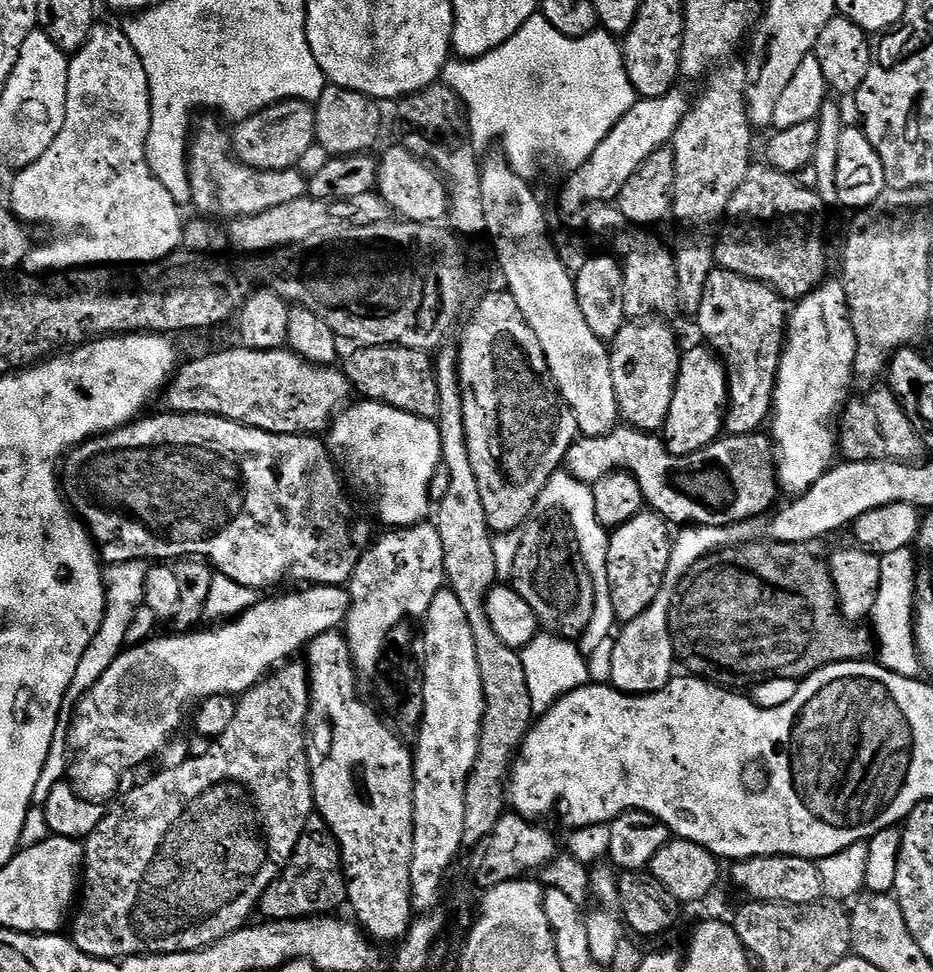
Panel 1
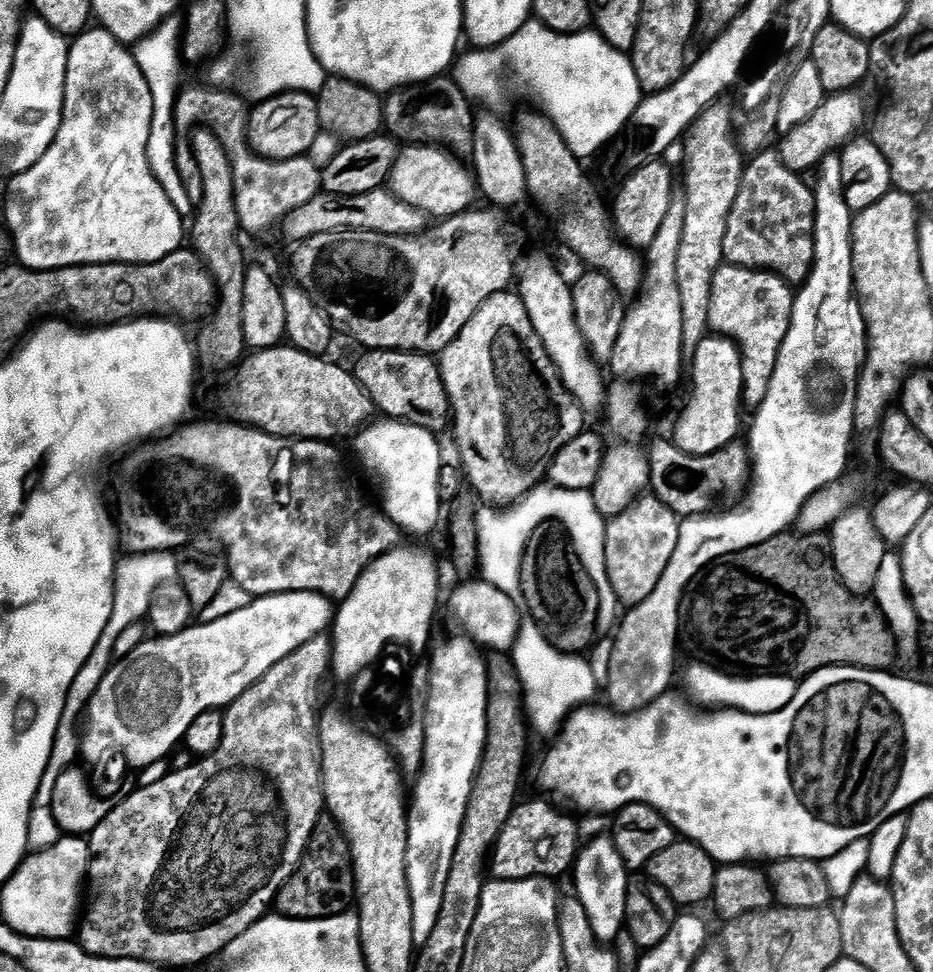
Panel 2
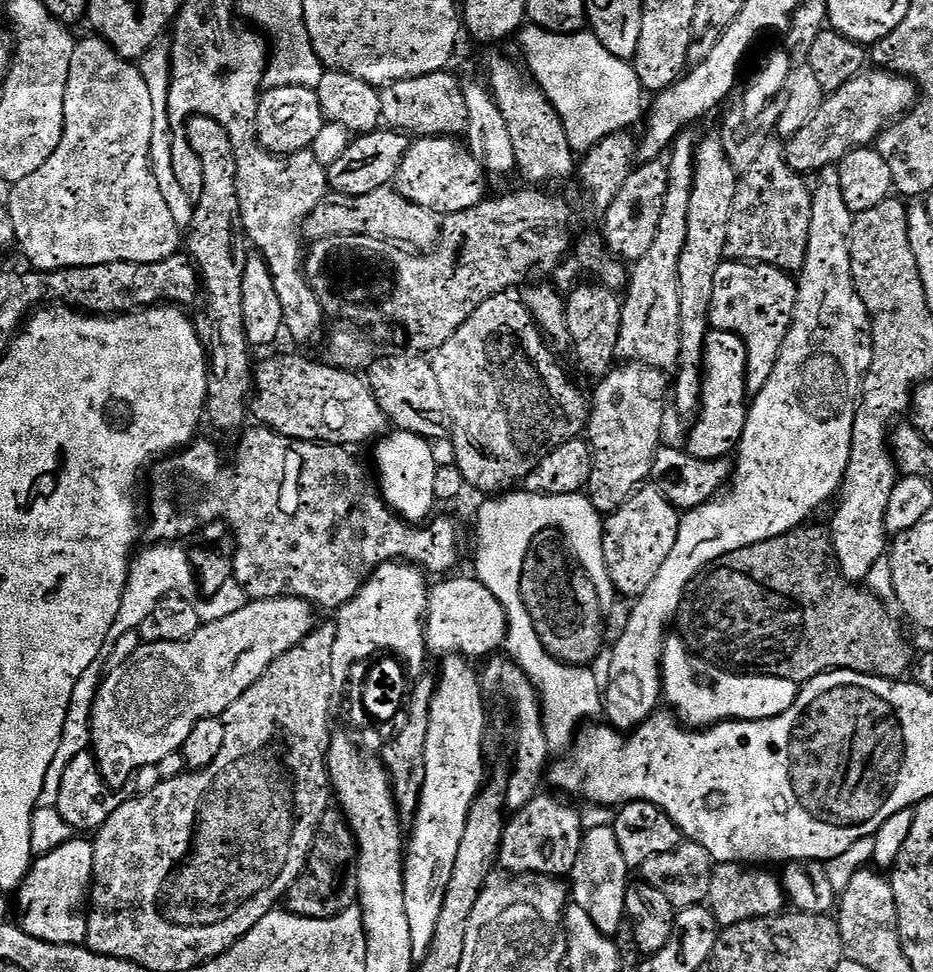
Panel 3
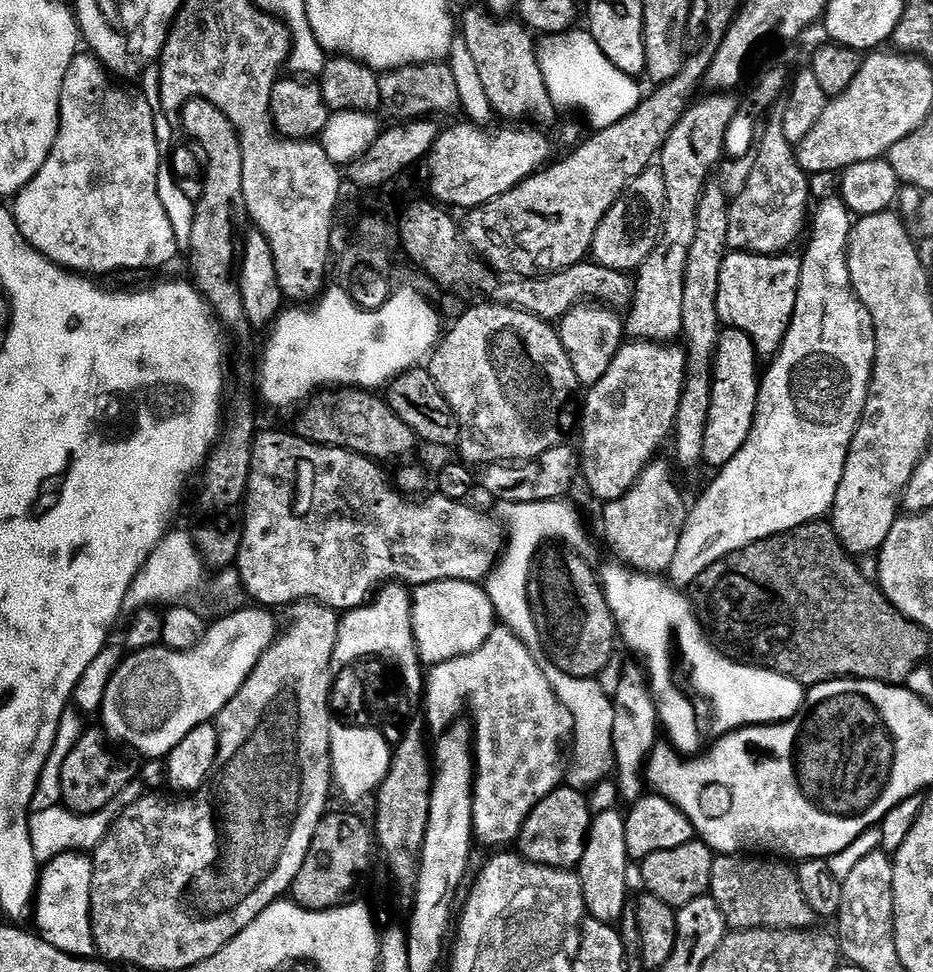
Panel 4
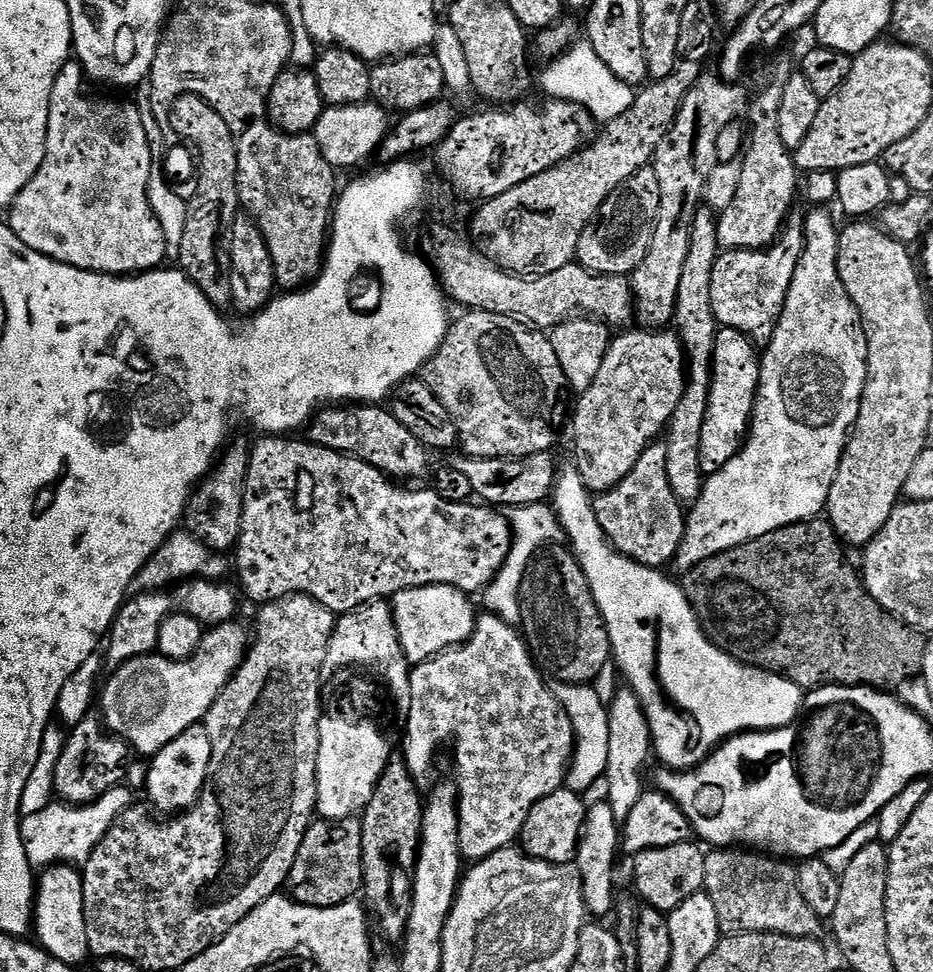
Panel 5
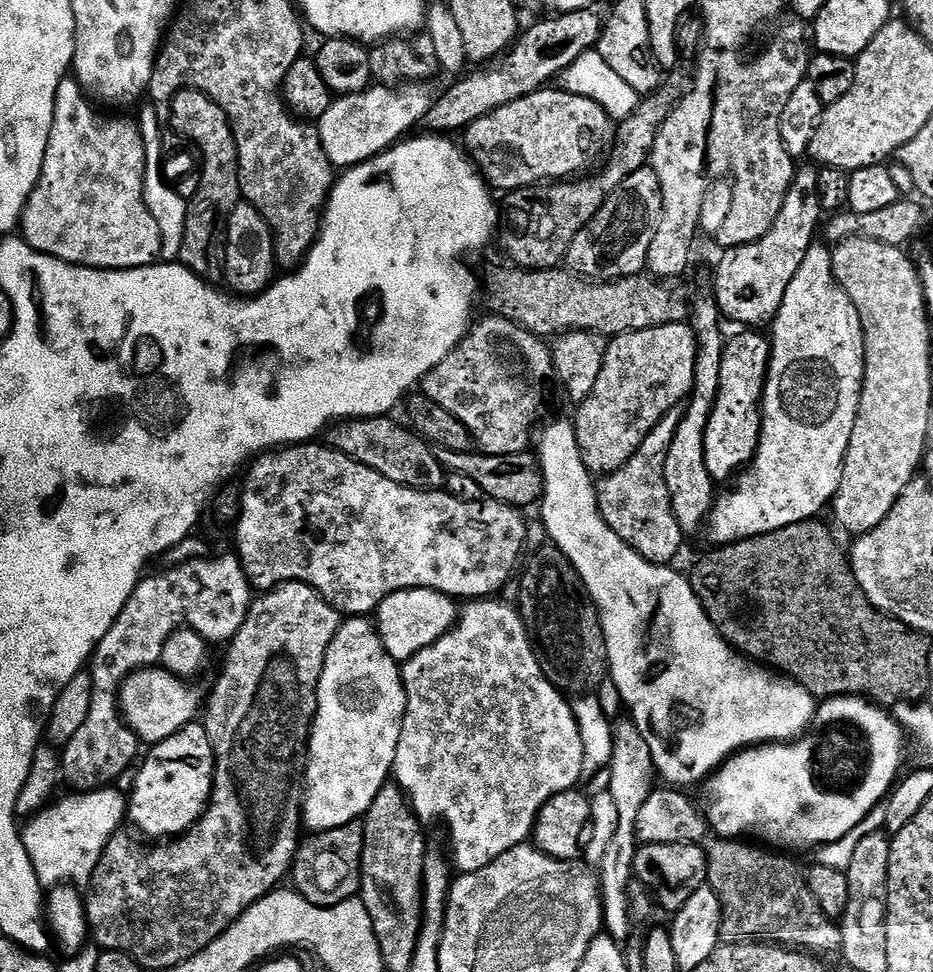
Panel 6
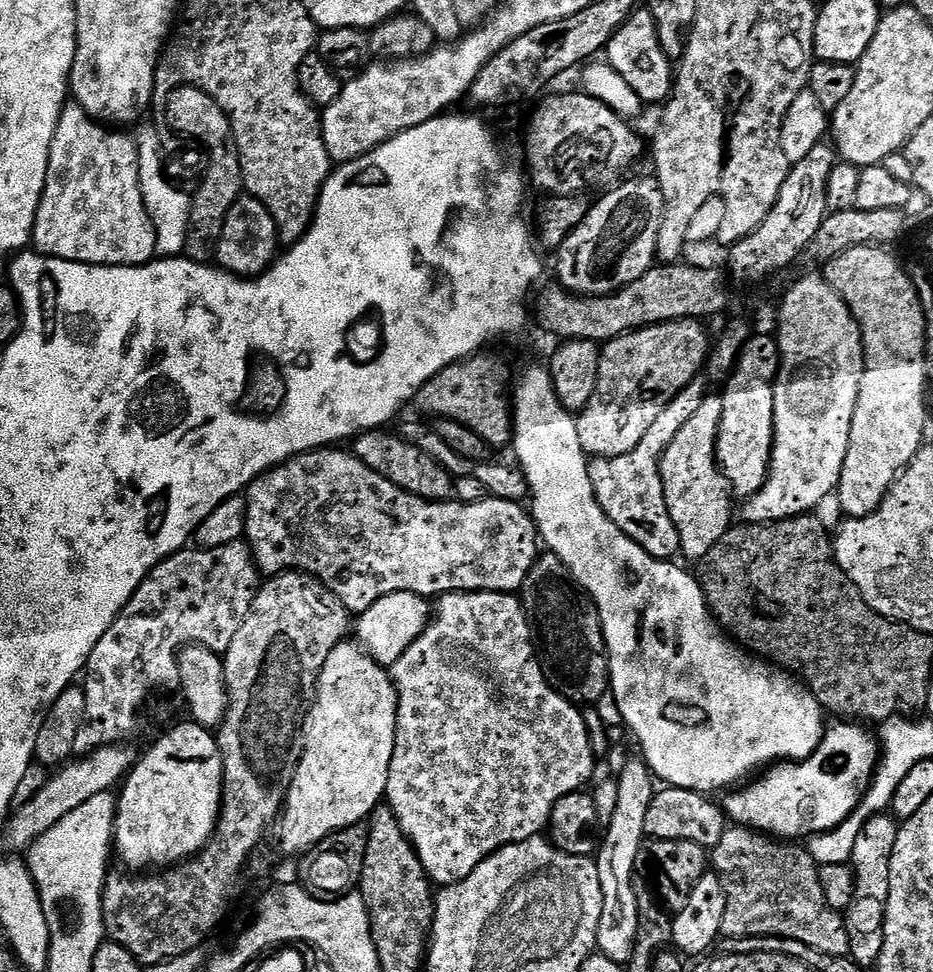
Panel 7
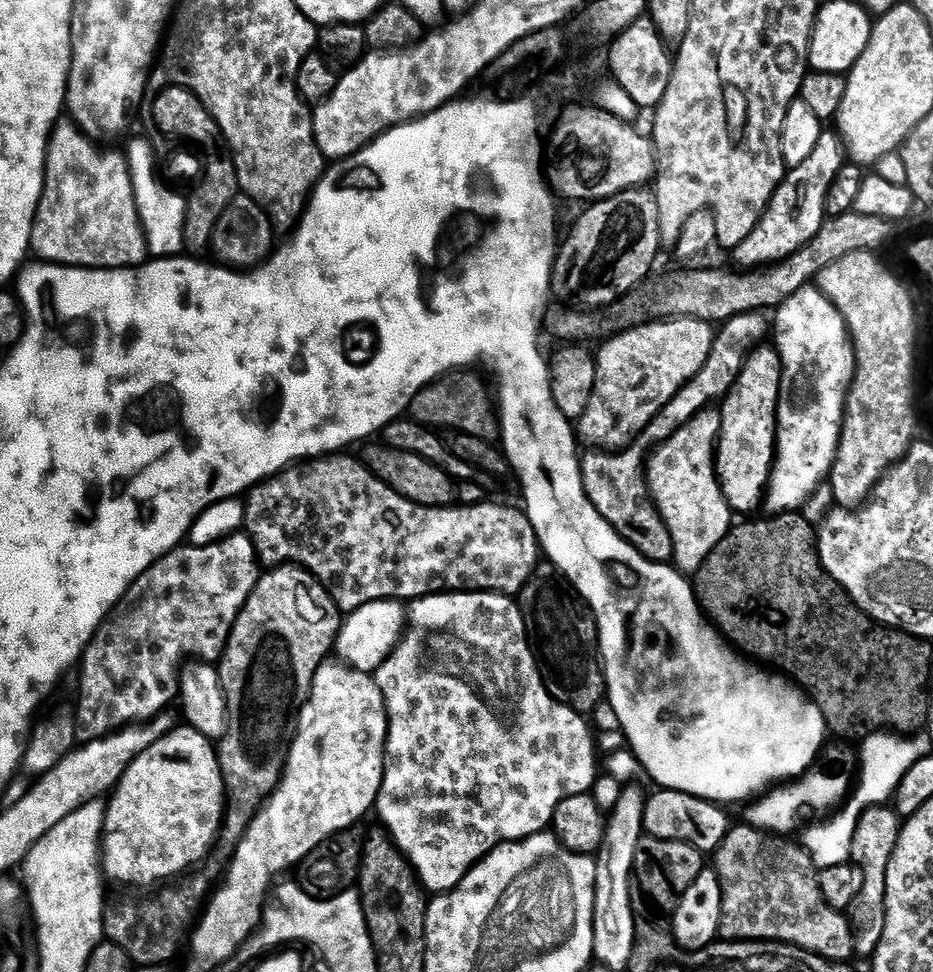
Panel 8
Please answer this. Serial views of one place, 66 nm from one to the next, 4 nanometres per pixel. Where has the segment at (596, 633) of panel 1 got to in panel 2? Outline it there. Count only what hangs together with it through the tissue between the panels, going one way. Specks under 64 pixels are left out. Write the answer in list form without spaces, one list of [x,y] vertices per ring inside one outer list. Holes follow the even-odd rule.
[[[544,482],[533,488],[523,500],[511,505],[511,507],[516,511],[516,532],[524,532],[524,536],[529,539],[540,524],[555,522],[563,527],[571,547],[574,549],[574,554],[580,559],[586,574],[590,574],[590,578],[594,582],[596,599],[600,603],[600,608],[596,612],[597,621],[601,625],[612,623],[612,625],[615,625],[618,620],[618,612],[616,616],[618,601],[610,586],[610,578],[606,574],[604,550],[606,517],[598,514],[591,491],[566,490]]]

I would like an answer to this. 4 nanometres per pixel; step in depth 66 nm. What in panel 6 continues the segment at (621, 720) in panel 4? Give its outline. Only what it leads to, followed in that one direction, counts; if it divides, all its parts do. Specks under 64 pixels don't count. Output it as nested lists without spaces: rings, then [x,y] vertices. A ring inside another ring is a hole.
[[[624,718],[620,725],[617,723],[612,729],[612,734],[613,756],[611,764],[607,767],[610,772],[610,786],[607,791],[613,795],[614,803],[618,806],[618,828],[606,849],[604,861],[598,867],[598,891],[604,910],[603,931],[613,940],[624,942],[632,932],[632,904],[628,901],[628,883],[633,883],[634,880],[632,864],[636,860],[638,847],[638,810],[642,810],[646,798],[654,790],[652,779],[657,779],[658,773],[652,761],[650,746],[631,719]]]

